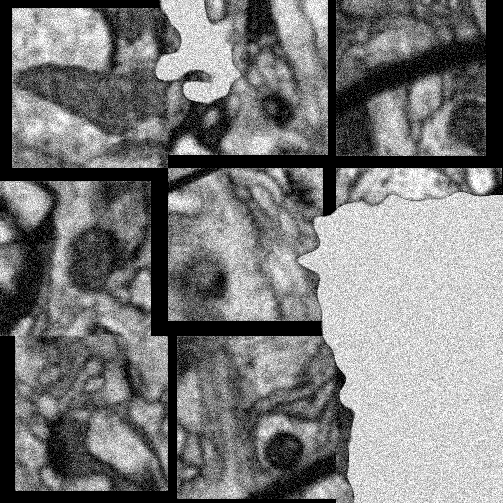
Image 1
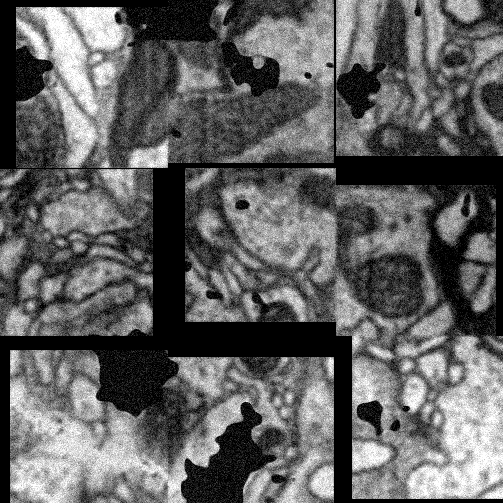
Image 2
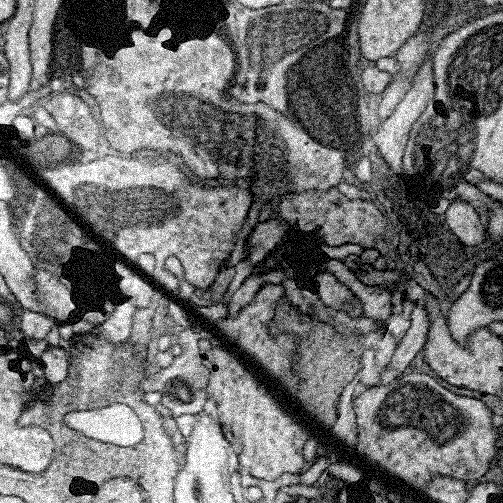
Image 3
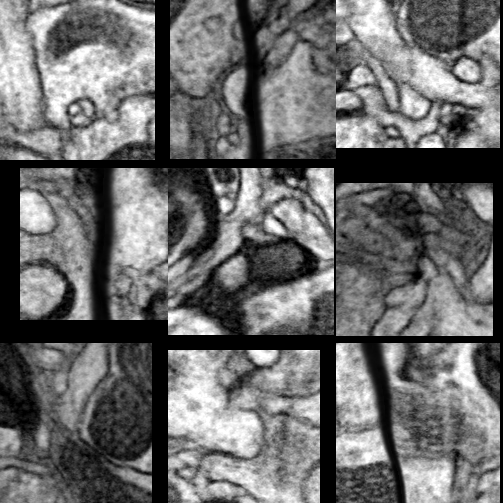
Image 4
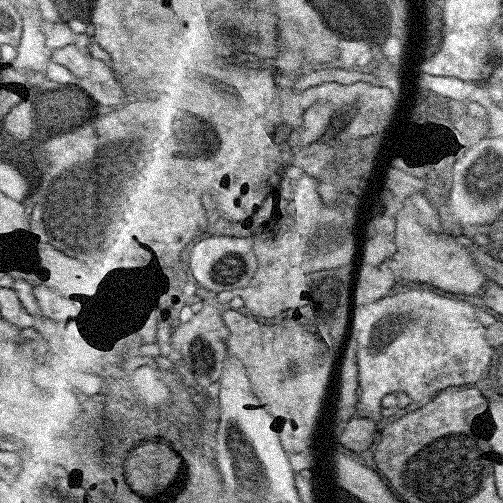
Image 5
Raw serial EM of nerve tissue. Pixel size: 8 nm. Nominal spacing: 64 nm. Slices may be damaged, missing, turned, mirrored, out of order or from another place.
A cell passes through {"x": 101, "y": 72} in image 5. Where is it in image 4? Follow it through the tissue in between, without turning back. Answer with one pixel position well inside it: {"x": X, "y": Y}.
{"x": 307, "y": 229}

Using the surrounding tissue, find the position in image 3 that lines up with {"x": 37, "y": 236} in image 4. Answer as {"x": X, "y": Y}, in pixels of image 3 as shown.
{"x": 122, "y": 448}

